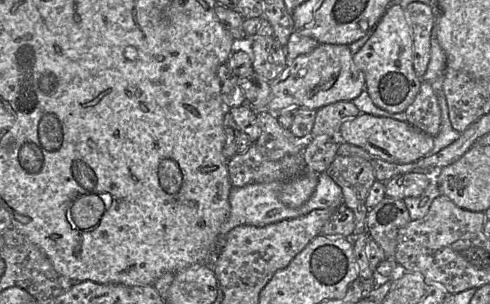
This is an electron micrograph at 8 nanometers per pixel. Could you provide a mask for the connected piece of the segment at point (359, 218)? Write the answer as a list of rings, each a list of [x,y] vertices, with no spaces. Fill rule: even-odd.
[[[336,155],[325,173],[340,186],[344,205],[354,214],[353,237],[366,233],[366,198],[376,180],[371,164],[361,157]]]

